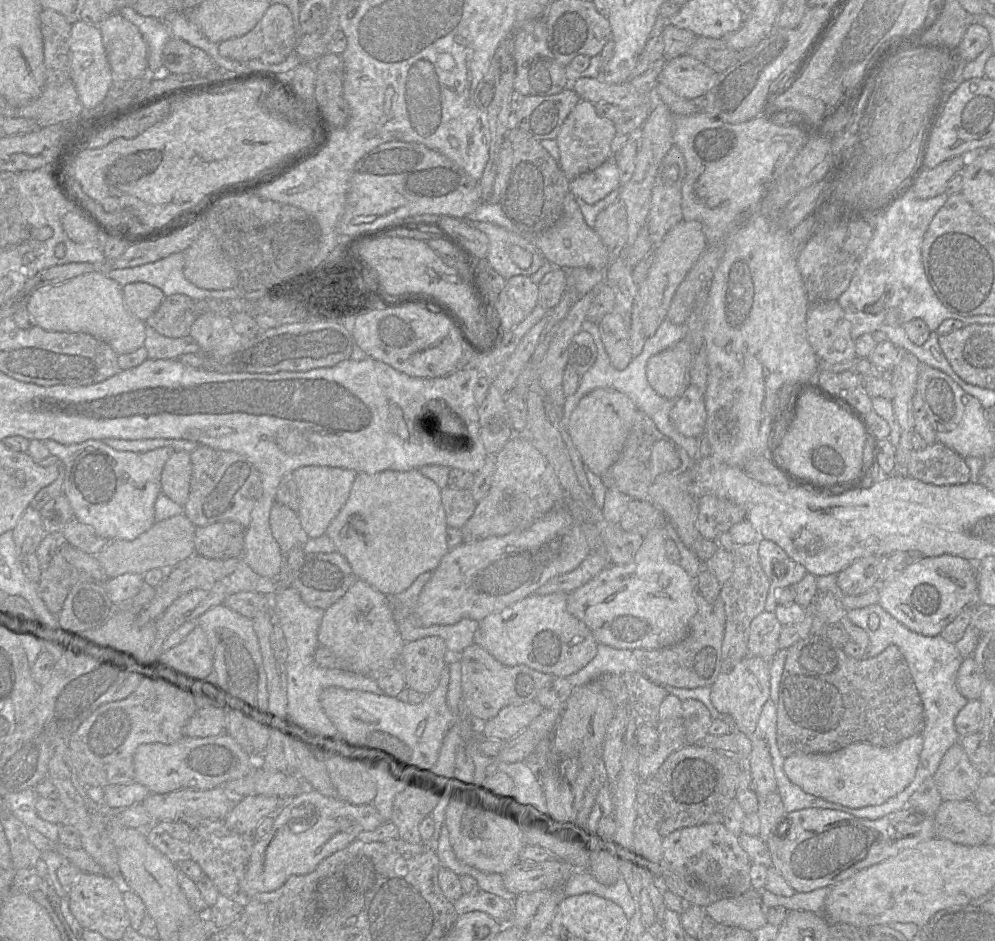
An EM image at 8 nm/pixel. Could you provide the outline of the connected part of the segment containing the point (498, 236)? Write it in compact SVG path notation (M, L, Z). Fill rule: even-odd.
M463 220L488 236L489 248L486 258L492 267L506 280L518 275L531 277L547 260L535 244L527 241L519 234L493 223ZM513 245L518 245L532 254L532 264L528 269L519 268L511 260L509 251Z

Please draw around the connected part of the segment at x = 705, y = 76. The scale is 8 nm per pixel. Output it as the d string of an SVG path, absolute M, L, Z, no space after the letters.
M688 53L668 61L661 70L658 82L678 96L703 99L712 86L717 73Z

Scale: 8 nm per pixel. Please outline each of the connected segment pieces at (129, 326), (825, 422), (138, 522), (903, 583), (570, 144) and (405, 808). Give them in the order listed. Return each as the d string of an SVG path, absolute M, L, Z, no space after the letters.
M92 272L60 285L38 289L28 298L25 309L44 330L90 334L107 343L118 355L142 347L146 338L146 323L127 309L122 286L106 272Z
M808 391L800 399L795 417L779 448L783 464L794 474L826 485L843 483L859 476L869 459L870 436L862 421L837 402Z
M90 439L82 443L72 444L72 445L63 445L54 440L41 440L41 441L44 442L45 446L50 451L50 453L56 456L57 458L59 458L61 462L64 464L65 480L64 480L64 487L62 494L64 494L68 498L74 512L74 517L76 517L80 522L90 526L97 535L107 540L121 539L121 540L130 541L136 539L141 534L149 530L152 527L152 525L156 522L154 517L155 513L154 505L157 497L159 496L160 493L162 493L161 474L166 461L175 452L173 448L162 447L147 452L131 452L131 451L117 451L111 448L110 446L108 446L107 444L105 444L104 441L94 440L94 439Z
M951 554L923 557L878 587L878 604L900 623L918 634L938 636L964 607L973 606L977 599L976 565Z
M580 100L567 116L556 137L560 151L559 165L565 176L571 181L605 163L609 159L611 141L616 133L615 124L600 117L593 103Z
M421 782L397 795L391 821L398 828L399 838L413 844L424 843L419 825L438 805L440 794L432 786Z

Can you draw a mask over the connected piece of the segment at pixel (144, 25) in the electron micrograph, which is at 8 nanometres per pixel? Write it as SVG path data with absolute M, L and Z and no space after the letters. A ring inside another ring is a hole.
M123 7L118 13L134 24L145 40L148 48L148 73L161 72L163 70L163 49L172 38L166 24L162 20L142 16L132 7Z

